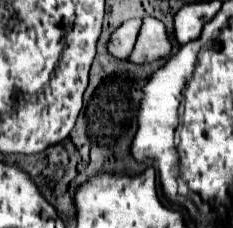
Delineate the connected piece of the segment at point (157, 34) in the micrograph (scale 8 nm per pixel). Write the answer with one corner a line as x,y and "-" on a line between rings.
147,16
143,18
137,42
135,42
135,50
129,54
127,62
131,64
145,64
145,62
153,62
157,58
167,56
171,50
171,40
165,32
163,22

